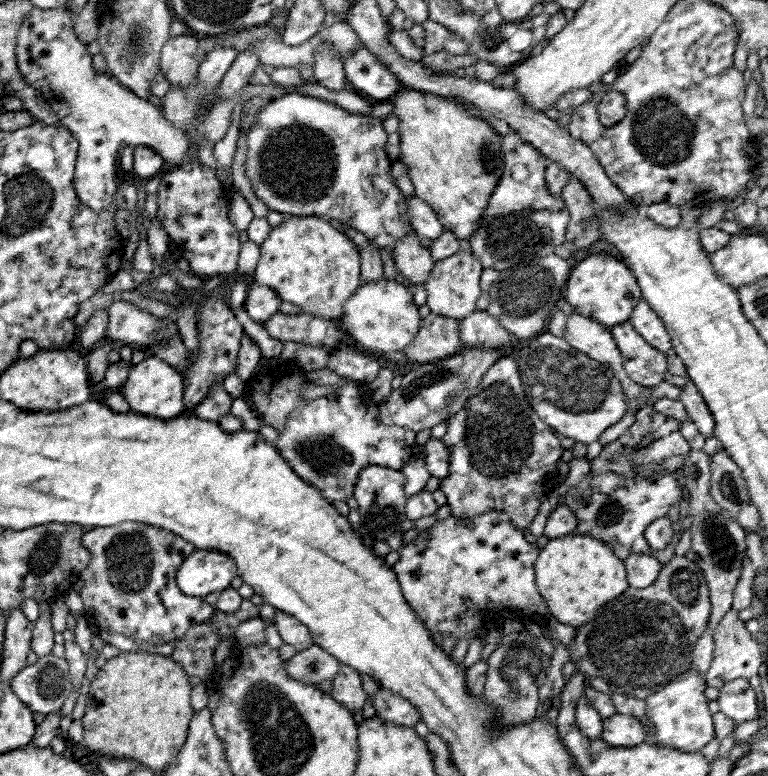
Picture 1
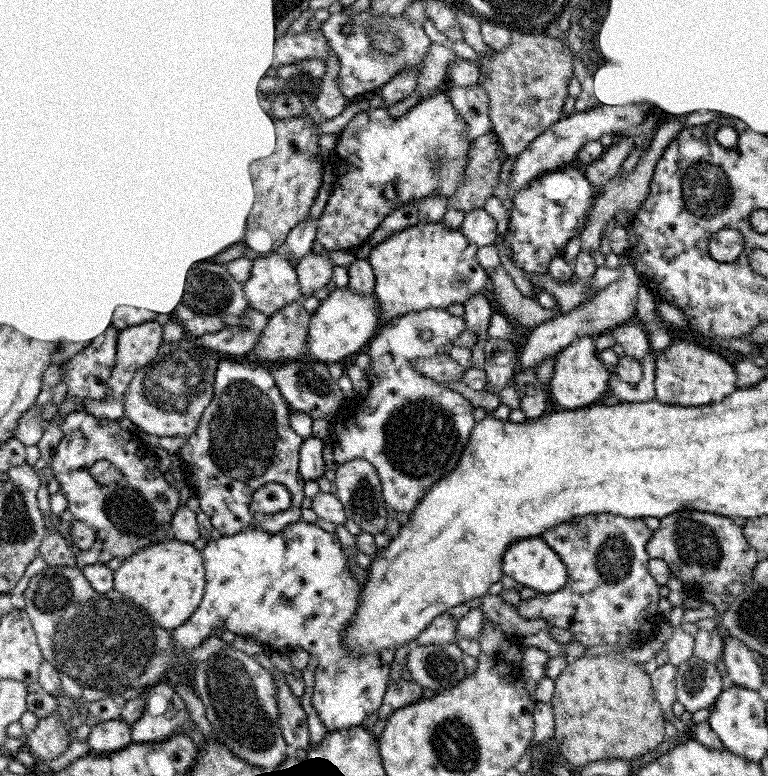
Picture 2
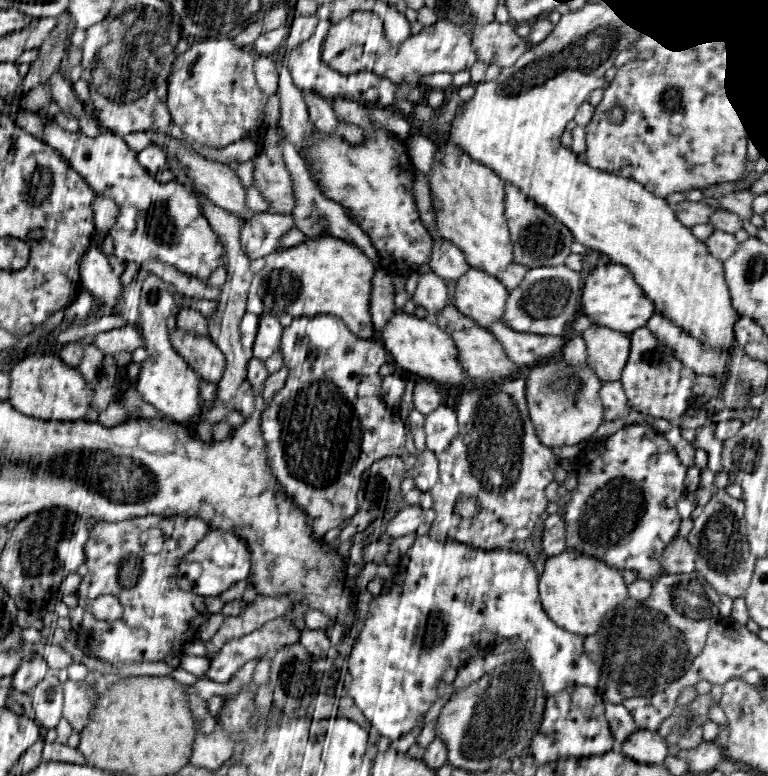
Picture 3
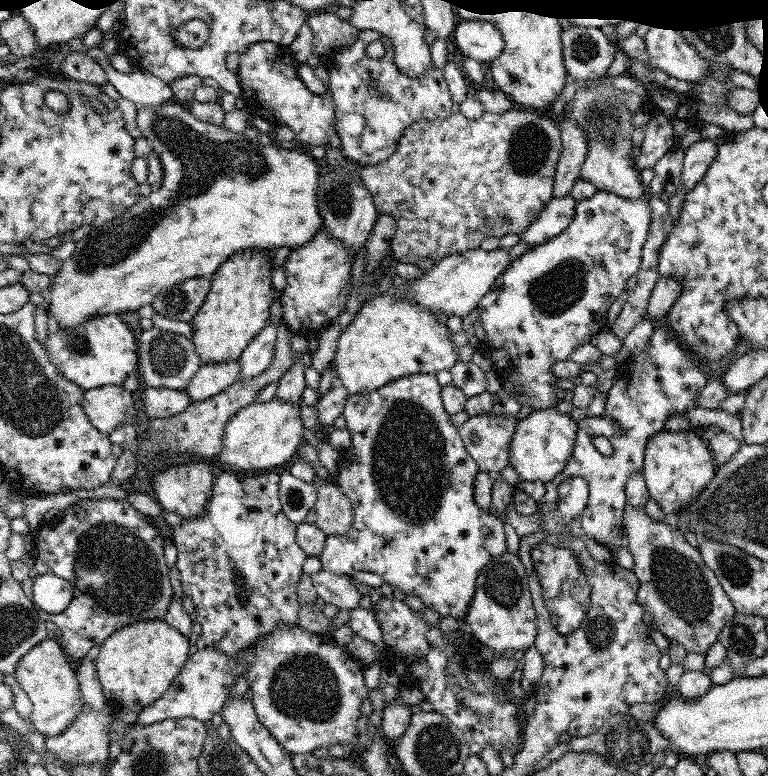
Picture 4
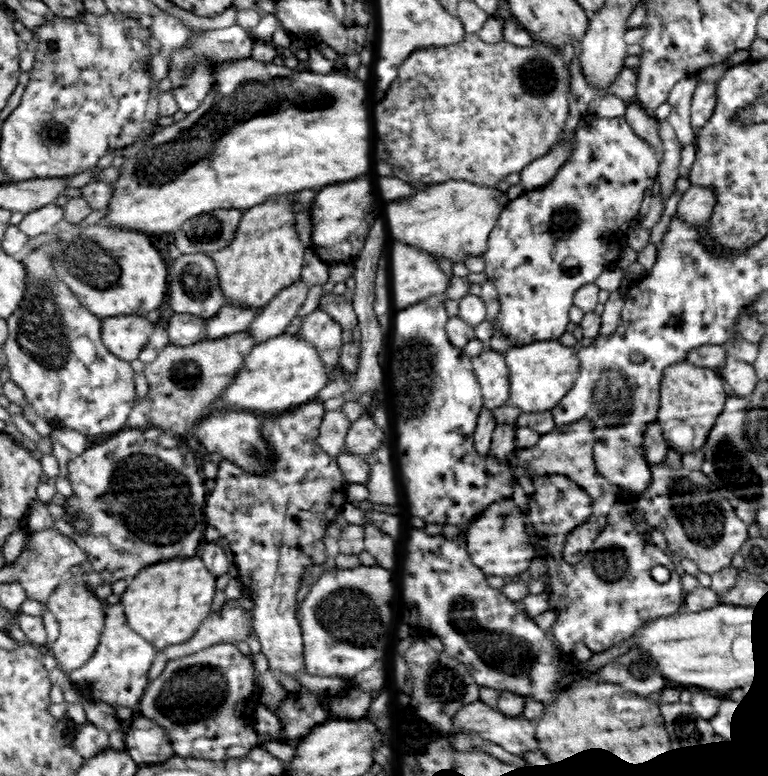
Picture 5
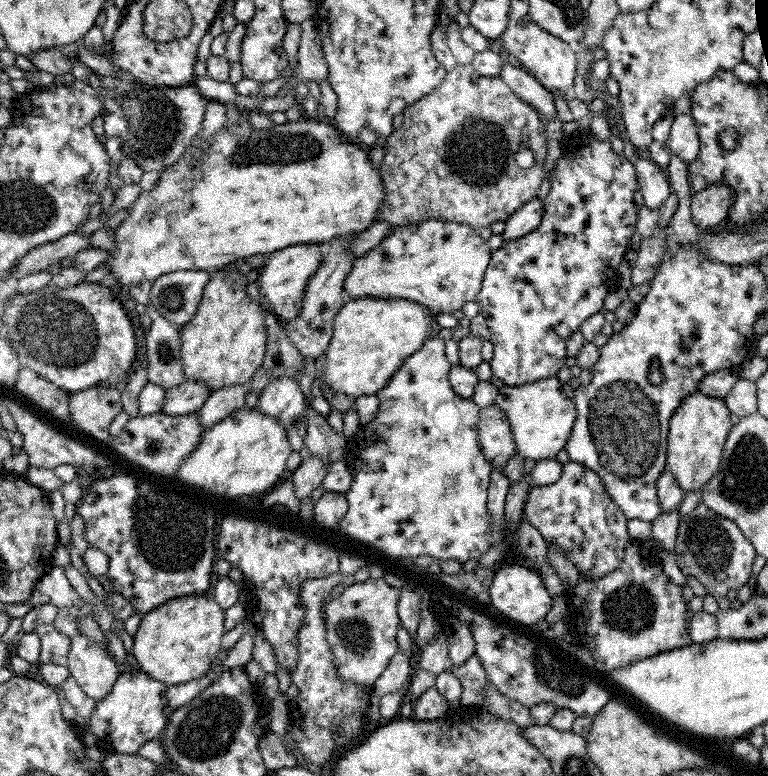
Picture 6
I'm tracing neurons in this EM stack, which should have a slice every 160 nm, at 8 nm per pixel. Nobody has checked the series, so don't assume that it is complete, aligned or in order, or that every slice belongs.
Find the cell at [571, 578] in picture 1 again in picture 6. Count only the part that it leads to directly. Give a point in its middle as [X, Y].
[178, 642]

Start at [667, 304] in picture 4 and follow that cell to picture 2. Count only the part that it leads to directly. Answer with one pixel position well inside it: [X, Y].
[616, 304]

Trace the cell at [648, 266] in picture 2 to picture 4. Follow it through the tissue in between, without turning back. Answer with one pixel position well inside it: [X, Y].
[728, 244]

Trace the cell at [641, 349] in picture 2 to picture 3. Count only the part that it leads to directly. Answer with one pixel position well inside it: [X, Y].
[127, 339]

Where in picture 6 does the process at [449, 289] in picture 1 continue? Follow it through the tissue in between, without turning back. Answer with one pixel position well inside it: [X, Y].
[190, 398]

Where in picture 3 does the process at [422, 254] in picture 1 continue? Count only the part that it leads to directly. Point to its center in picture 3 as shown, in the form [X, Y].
[430, 293]

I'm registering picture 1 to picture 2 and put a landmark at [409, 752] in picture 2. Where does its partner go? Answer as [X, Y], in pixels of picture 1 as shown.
[335, 757]

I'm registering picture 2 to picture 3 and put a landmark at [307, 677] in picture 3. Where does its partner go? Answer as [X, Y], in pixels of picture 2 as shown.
[436, 671]

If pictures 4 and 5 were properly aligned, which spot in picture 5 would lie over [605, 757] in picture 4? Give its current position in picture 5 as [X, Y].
[619, 683]

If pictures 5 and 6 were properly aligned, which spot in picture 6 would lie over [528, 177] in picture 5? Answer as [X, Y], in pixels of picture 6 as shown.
[522, 211]

